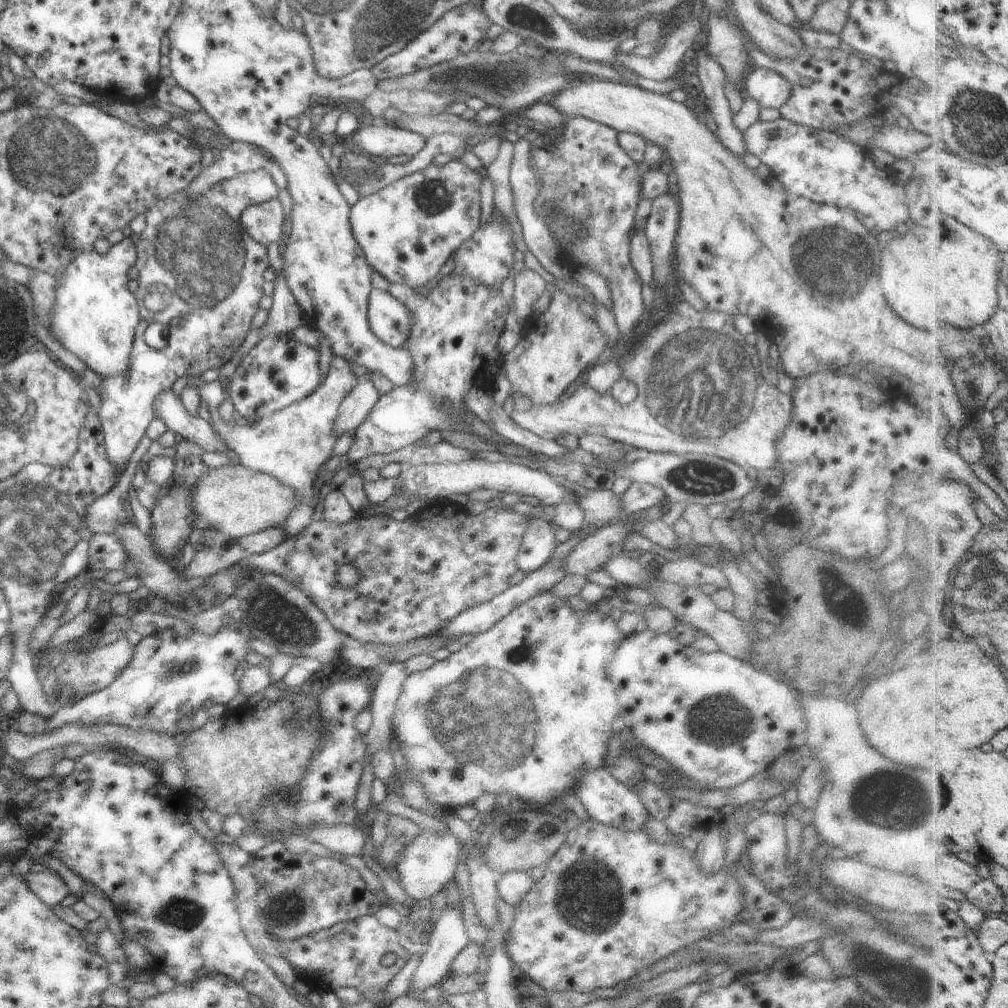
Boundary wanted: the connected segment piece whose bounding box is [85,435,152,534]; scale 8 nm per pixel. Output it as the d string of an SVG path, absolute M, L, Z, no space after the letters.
M147 435L138 442L130 455L127 467L108 493L88 503L86 507L86 522L93 533L112 533L116 525L132 523L130 512L122 506L122 498L128 495L131 480L133 480L140 461L149 448L152 439Z

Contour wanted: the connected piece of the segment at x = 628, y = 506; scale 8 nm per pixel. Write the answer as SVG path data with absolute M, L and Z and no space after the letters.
M634 481L619 498L621 513L625 515L634 515L658 504L667 505L665 492L653 484L638 481Z

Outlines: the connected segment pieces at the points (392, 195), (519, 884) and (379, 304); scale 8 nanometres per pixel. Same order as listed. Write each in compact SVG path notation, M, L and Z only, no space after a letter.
M460 159L450 160L444 165L434 165L431 162L422 170L403 176L350 206L352 234L374 271L378 271L390 283L416 289L439 274L446 260L480 227L480 186L482 178Z
M542 868L528 873L522 871L504 873L496 884L498 896L516 908L534 886L536 876L540 874Z
M373 287L369 294L367 317L372 332L391 347L408 340L411 331L409 309L388 291Z

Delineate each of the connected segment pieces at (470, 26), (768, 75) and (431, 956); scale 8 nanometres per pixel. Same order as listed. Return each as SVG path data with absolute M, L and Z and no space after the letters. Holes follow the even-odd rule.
M470 3L458 6L454 10L448 10L442 15L442 18L438 18L432 24L432 28L428 28L422 34L418 34L412 42L408 42L406 46L403 46L400 52L395 52L376 63L371 68L371 71L377 80L382 80L412 74L417 70L422 70L422 68L430 68L430 66L438 64L438 62L452 60L452 58L456 58L460 54L476 50L476 46L486 36L486 33L489 32L488 28L492 25L489 16L485 12L485 9L473 7ZM458 8L462 8L462 10L458 10ZM458 40L462 40L462 42L458 42Z
M758 67L744 78L742 92L758 100L761 108L780 108L790 98L792 85L774 69Z
M458 904L448 905L440 918L435 922L430 935L425 936L427 950L421 956L421 961L411 977L409 989L406 995L414 997L415 992L422 992L429 987L439 985L449 974L453 958L470 942L466 926L464 925L463 908Z

